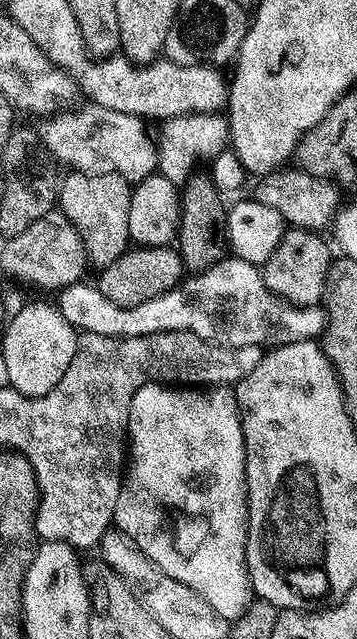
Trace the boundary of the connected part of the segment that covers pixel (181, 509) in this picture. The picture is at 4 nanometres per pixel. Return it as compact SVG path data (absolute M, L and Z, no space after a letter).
M165 382L144 384L131 398L129 411L129 431L127 433L127 467L123 472L119 502L113 511L113 524L125 536L132 540L133 545L163 574L171 574L175 582L183 582L183 586L191 586L211 610L215 610L230 622L240 618L247 606L254 599L253 586L249 582L249 567L245 565L245 534L249 526L249 499L245 489L245 443L241 429L241 411L237 408L237 397L225 386L170 386Z

